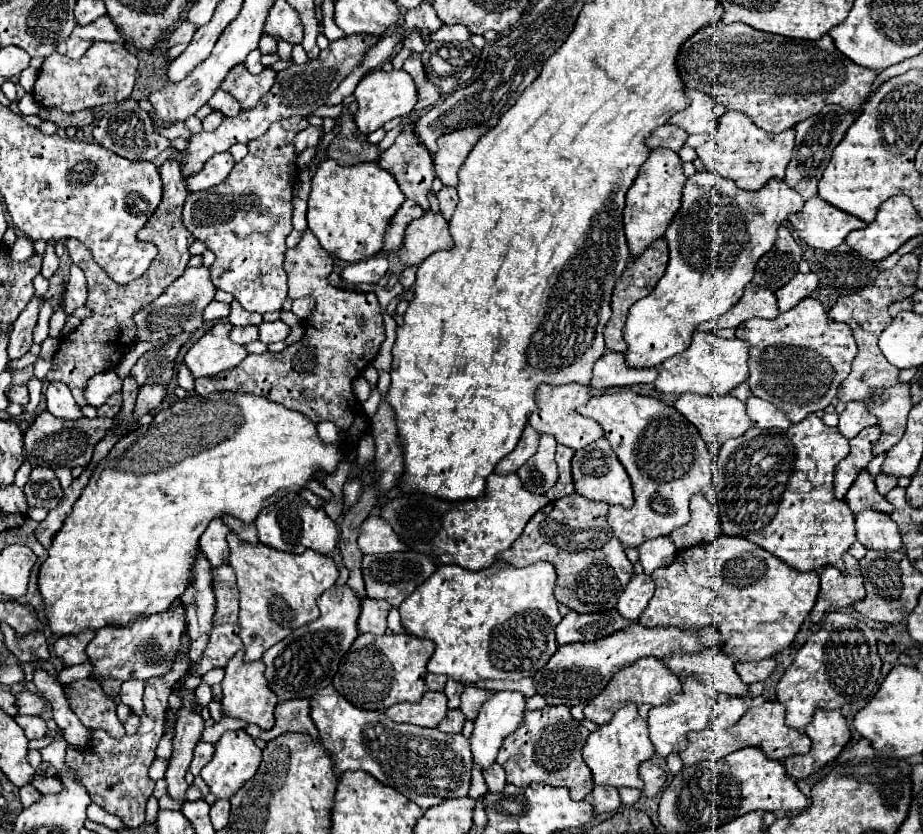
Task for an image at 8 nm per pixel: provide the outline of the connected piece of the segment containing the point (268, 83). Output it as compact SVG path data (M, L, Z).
M237 64L235 68L231 68L231 72L225 76L219 88L229 92L241 104L241 110L249 110L255 108L261 96L265 96L271 90L275 78L277 72L273 68L265 66L261 74L251 74L245 64Z

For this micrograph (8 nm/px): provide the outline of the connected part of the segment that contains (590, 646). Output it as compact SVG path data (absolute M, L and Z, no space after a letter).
M633 624L631 628L625 628L623 632L615 632L611 638L603 638L597 642L577 642L577 644L565 644L559 646L555 656L551 656L551 664L543 668L543 672L535 674L535 690L545 698L547 704L565 704L565 706L577 706L587 704L593 700L611 680L611 676L625 668L627 664L637 662L645 656L665 658L673 652L697 652L701 646L709 646L719 650L721 640L719 632L715 632L715 626L703 628L703 632L679 632L671 628L645 628L641 624Z

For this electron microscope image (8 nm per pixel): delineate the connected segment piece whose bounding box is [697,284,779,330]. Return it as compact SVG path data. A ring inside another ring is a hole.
M747 284L743 298L721 318L699 324L697 330L717 330L717 328L737 328L749 318L775 318L779 314L777 310L777 298L771 290L755 284Z

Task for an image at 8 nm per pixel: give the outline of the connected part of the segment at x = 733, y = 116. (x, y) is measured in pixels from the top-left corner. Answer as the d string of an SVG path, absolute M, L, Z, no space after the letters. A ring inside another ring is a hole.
M727 110L721 120L719 132L697 148L697 156L703 160L707 170L733 180L739 188L759 190L767 180L785 176L785 168L791 160L793 146L795 128L789 128L781 134L767 134L761 128L757 128L749 116L743 116L743 112Z

